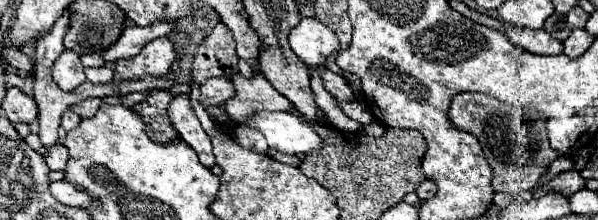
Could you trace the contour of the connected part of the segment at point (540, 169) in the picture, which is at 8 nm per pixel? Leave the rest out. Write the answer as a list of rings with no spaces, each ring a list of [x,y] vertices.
[[[463,92],[453,98],[449,118],[457,128],[471,132],[481,142],[483,154],[493,170],[495,192],[515,194],[531,190],[547,174],[551,162],[559,158],[559,152],[549,144],[545,128],[547,116],[543,116],[543,112],[515,108],[481,92]]]

